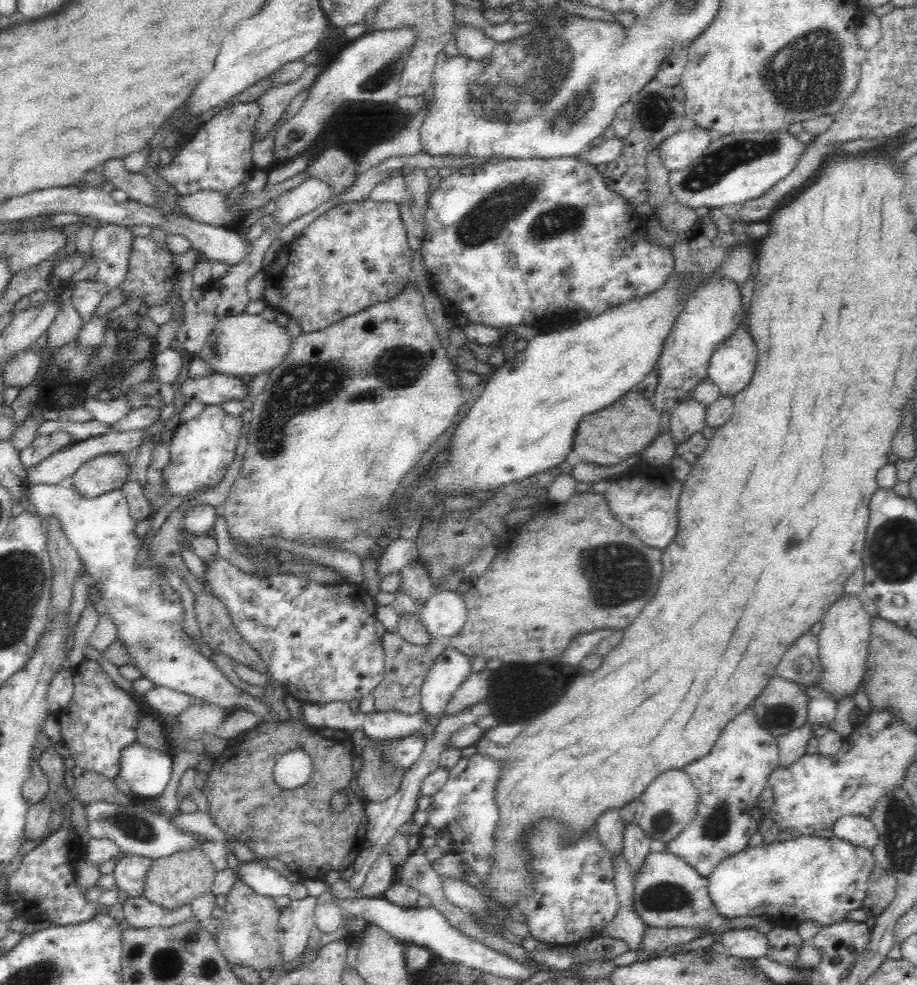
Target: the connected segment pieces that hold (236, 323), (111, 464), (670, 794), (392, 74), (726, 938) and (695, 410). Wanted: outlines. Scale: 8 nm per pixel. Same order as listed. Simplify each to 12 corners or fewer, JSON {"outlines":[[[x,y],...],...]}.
{"outlines":[[[219,320],[199,356],[216,373],[269,373],[294,338],[278,321]],[[124,453],[101,454],[70,477],[78,496],[94,498],[128,478]],[[683,768],[638,796],[634,821],[656,847],[696,818],[699,792]],[[374,30],[320,70],[279,128],[277,161],[306,151],[343,103],[396,106],[416,39]],[[732,928],[711,948],[754,961],[768,950],[766,933]],[[690,394],[671,412],[674,446],[707,426],[706,405]]]}

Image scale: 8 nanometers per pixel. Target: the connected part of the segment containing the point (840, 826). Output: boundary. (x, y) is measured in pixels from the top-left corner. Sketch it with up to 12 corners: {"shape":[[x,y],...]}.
{"shape":[[841,816],[833,826],[839,840],[873,850],[880,840],[873,822]]}

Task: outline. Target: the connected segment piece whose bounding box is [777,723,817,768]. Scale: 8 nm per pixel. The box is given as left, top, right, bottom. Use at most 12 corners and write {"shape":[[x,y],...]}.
{"shape":[[814,724],[777,737],[779,766],[786,768],[807,753]]}

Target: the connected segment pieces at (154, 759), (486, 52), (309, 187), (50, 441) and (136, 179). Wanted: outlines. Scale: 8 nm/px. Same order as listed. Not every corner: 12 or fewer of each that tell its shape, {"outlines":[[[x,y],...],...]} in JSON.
{"outlines":[[[137,740],[120,750],[120,776],[134,795],[162,794],[170,754]],[[457,24],[459,54],[486,60],[498,44],[482,29]],[[304,178],[276,201],[276,231],[333,194],[331,184]],[[58,430],[38,435],[18,452],[20,463],[34,466],[76,443]],[[111,159],[94,172],[130,200],[151,206],[154,188],[142,173]]]}

